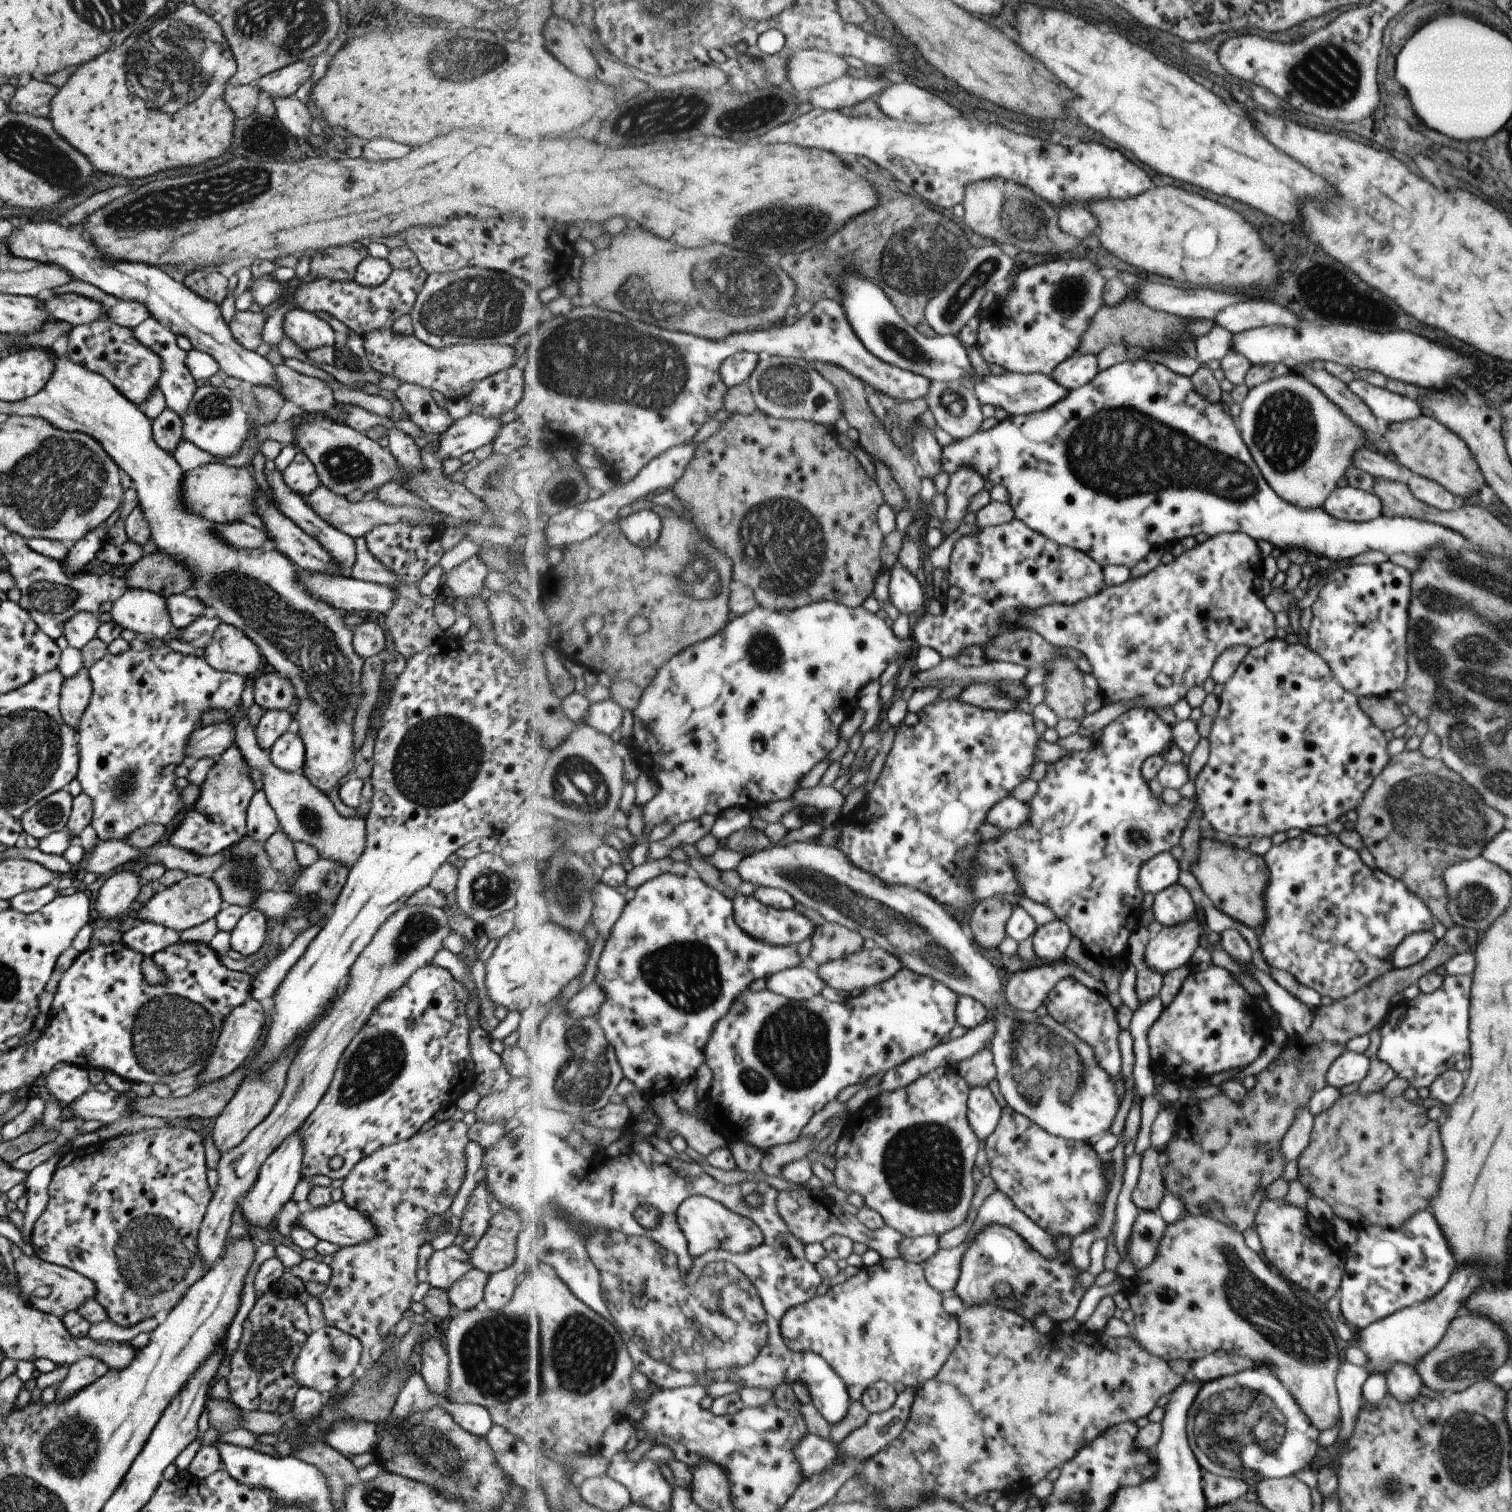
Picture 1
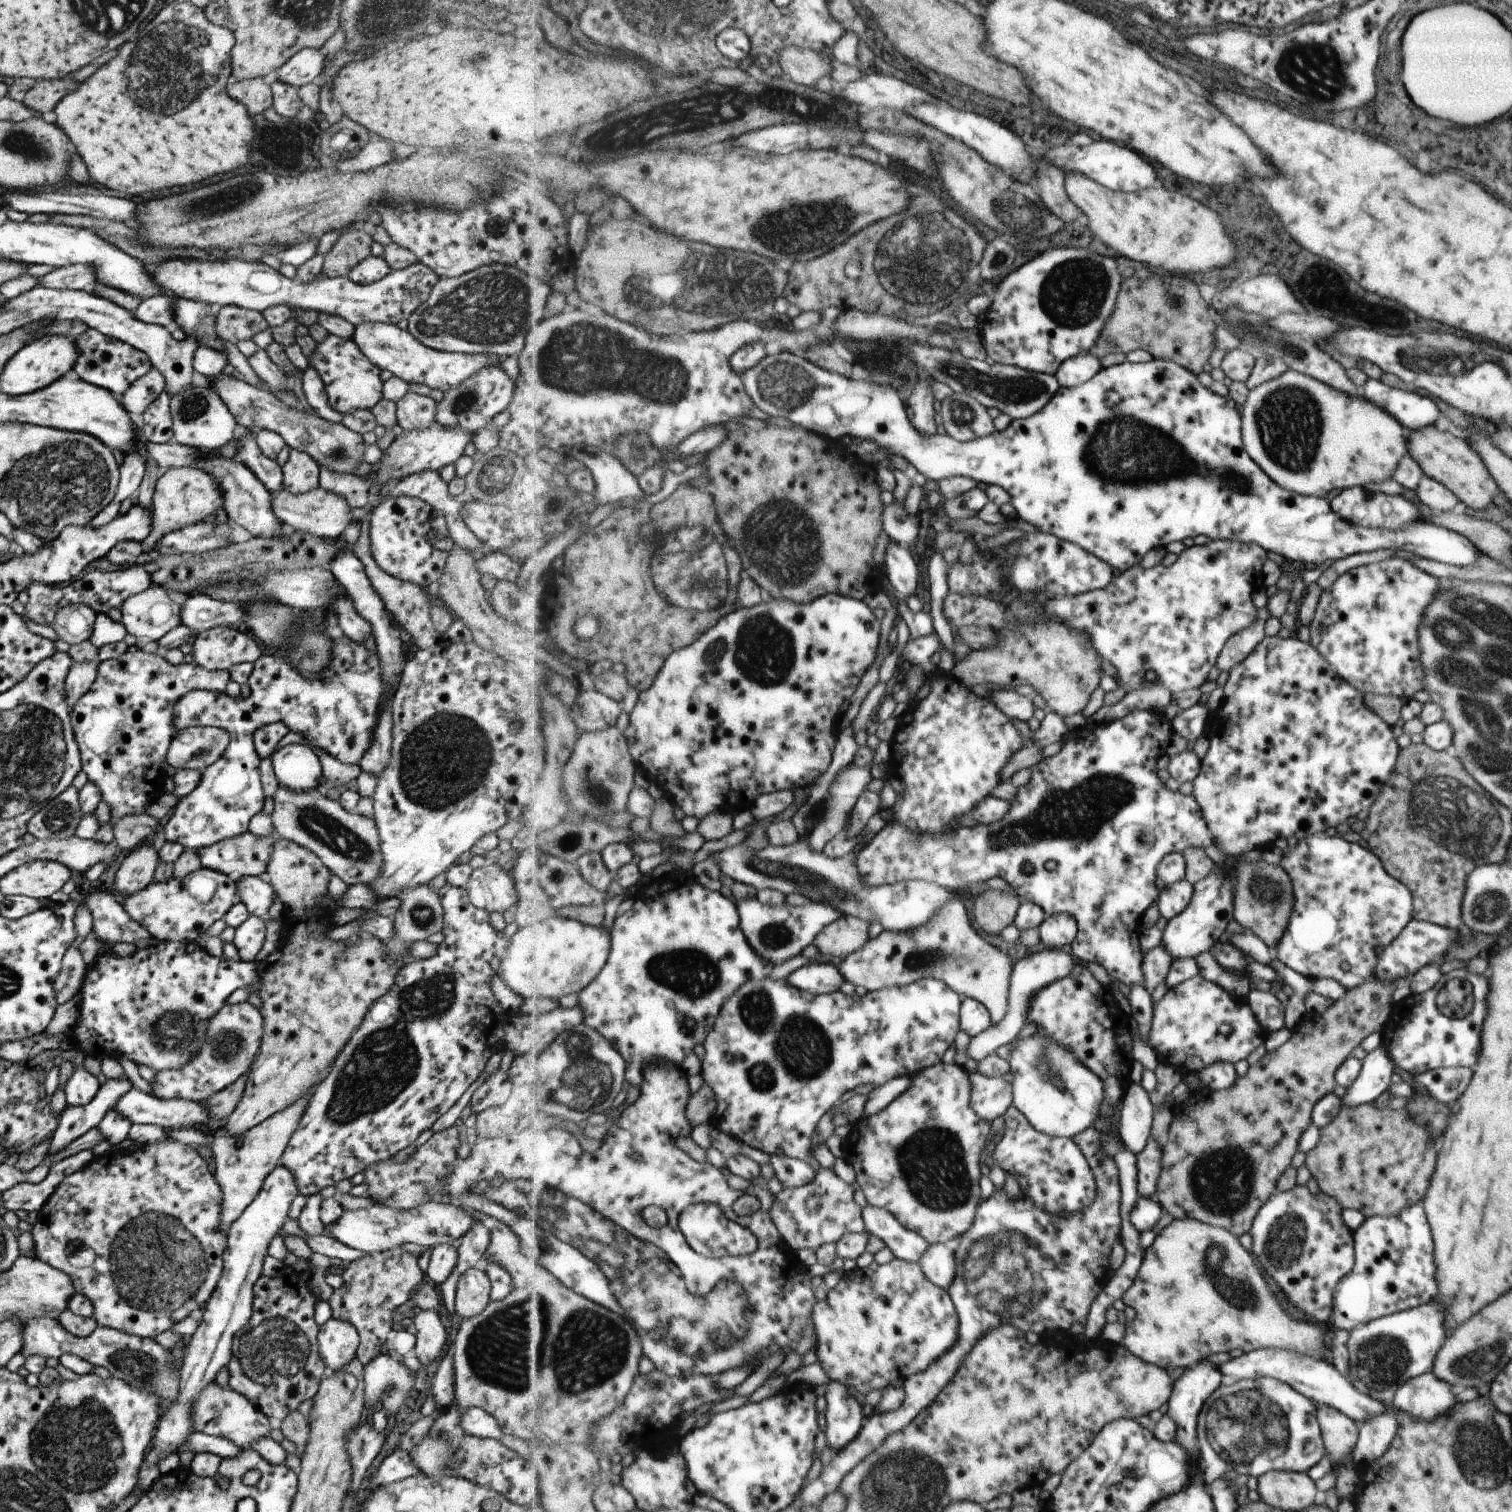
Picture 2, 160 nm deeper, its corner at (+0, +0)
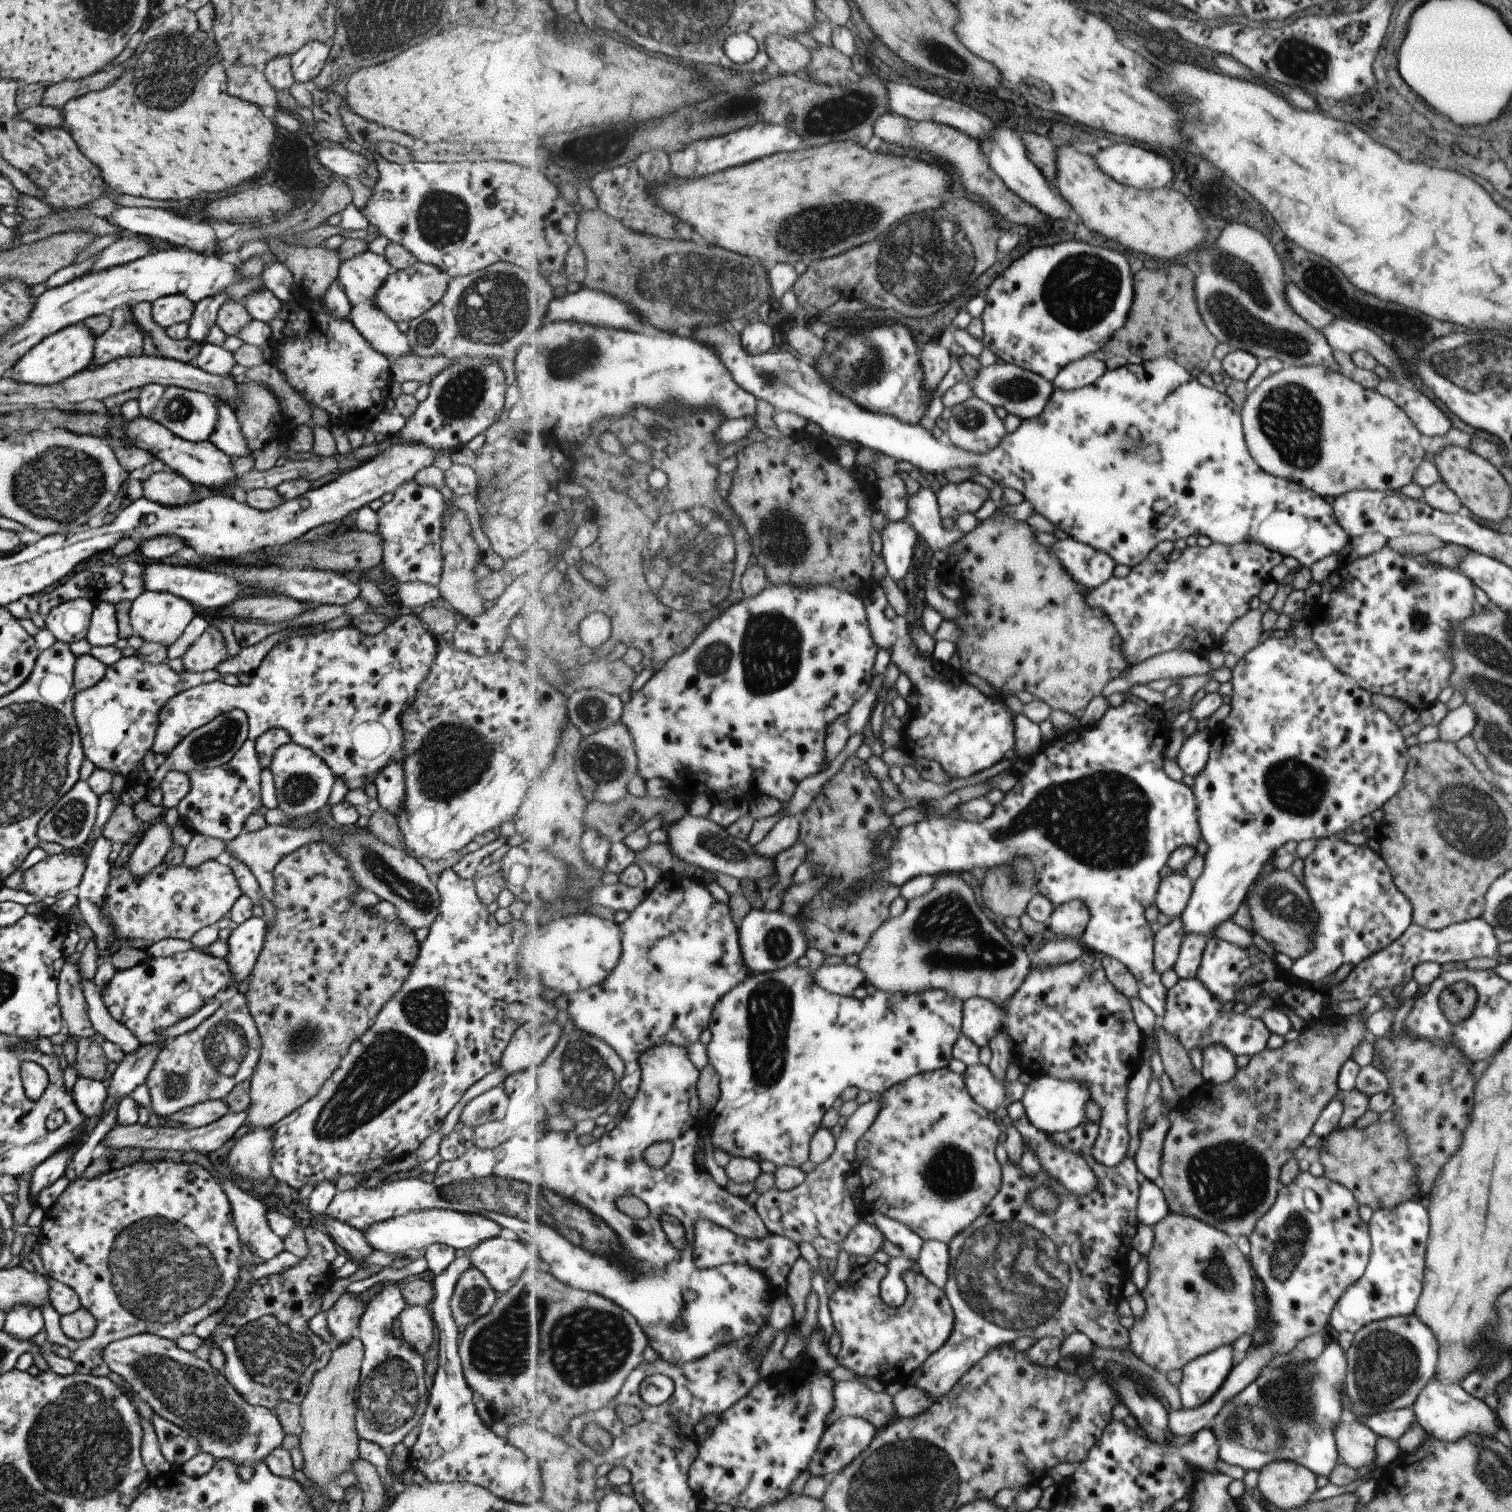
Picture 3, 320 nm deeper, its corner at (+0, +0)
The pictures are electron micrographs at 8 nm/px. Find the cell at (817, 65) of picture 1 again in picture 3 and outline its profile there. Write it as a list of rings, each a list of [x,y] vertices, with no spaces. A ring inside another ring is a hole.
[[[769,36],[766,53],[783,75],[797,75],[807,70],[813,60],[811,50],[787,36]]]

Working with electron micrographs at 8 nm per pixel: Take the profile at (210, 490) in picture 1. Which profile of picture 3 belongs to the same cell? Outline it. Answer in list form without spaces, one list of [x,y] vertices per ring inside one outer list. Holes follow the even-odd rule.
[[[157,472],[140,483],[143,497],[163,506],[189,504],[196,487],[177,472]]]

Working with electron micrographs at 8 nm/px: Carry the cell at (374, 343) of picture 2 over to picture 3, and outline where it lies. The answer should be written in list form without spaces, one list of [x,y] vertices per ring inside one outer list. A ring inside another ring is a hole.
[[[365,251],[357,254],[357,256],[353,256],[353,258],[349,258],[349,260],[345,260],[345,262],[340,262],[336,278],[351,308],[348,314],[348,320],[351,322],[351,326],[369,344],[370,348],[373,348],[375,352],[379,352],[387,360],[389,365],[393,360],[397,360],[397,358],[401,358],[405,354],[417,356],[411,350],[407,336],[397,328],[393,320],[389,320],[373,304],[373,294],[385,282],[385,278],[389,274],[393,274],[393,272],[396,272],[396,270],[387,263],[387,260],[383,256],[377,256],[373,252]]]

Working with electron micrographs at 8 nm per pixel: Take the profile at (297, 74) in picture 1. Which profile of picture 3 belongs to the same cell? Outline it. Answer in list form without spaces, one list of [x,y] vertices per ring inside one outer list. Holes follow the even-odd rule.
[[[307,42],[291,54],[289,70],[295,82],[306,83],[315,79],[323,69],[329,55],[329,42]]]

